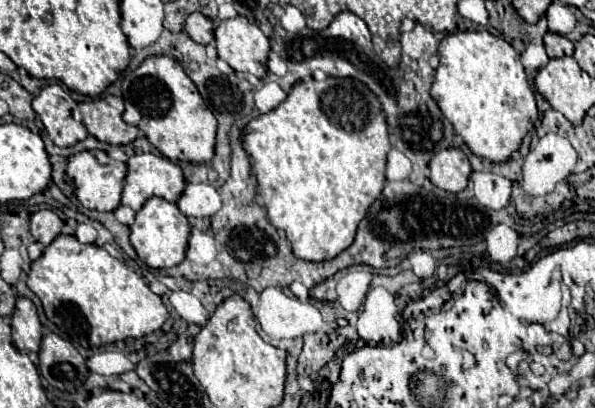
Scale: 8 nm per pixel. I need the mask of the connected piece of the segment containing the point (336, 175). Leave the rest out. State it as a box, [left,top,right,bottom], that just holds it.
[242,77,390,261]

